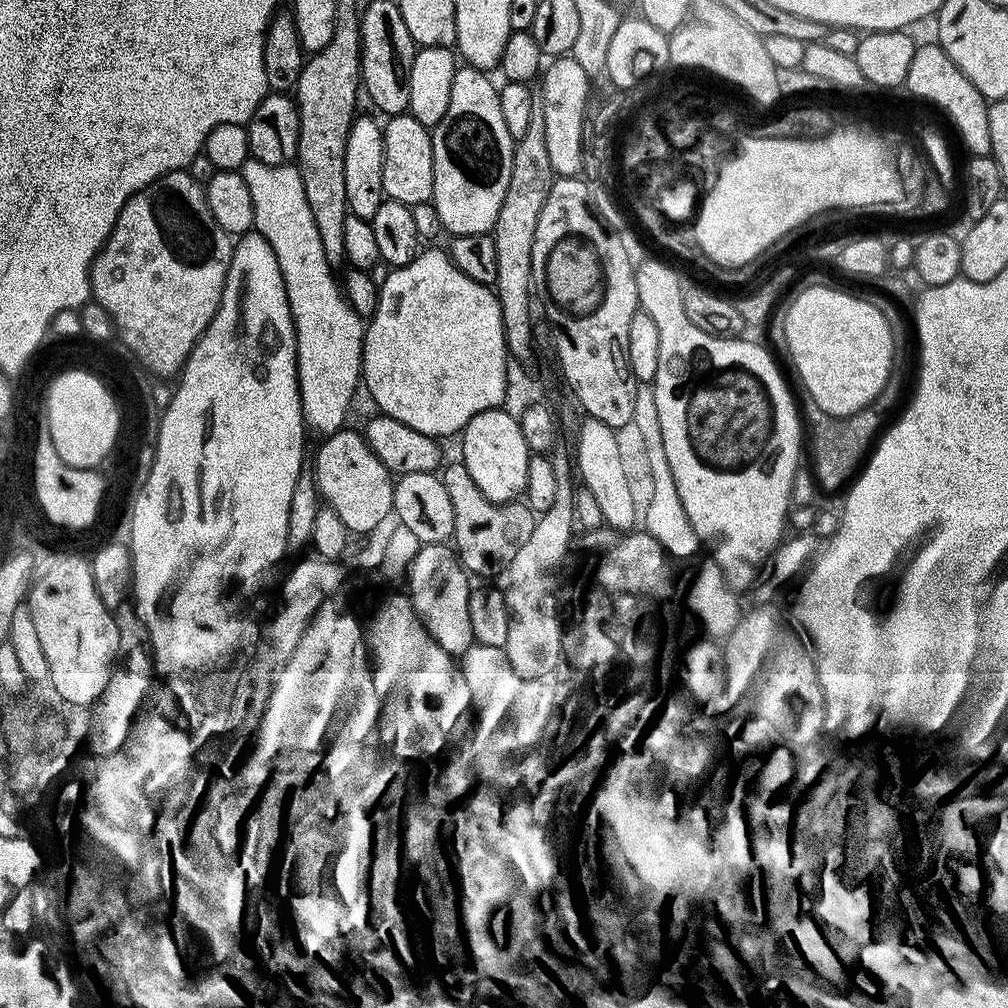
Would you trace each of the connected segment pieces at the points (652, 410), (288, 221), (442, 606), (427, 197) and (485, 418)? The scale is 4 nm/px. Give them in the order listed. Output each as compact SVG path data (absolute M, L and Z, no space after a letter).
M642 382L636 387L633 420L639 425L639 430L643 435L650 472L652 472L652 478L654 478L655 493L653 501L651 501L651 507L649 507L649 513L647 513L645 531L659 542L671 559L678 562L679 560L688 560L694 557L698 550L701 551L702 545L695 530L690 526L689 519L686 518L681 499L678 498L677 487L674 485L669 462L666 460L666 450L663 445L661 426L658 419L658 408L655 405L653 390L649 383Z
M250 158L244 163L242 171L246 178L246 187L250 190L250 198L254 198L255 231L266 238L266 242L274 250L274 258L278 258L278 266L282 270L286 286L286 298L296 327L296 381L300 384L303 423L307 427L309 424L316 432L324 432L323 434L339 432L345 427L344 419L347 418L348 407L356 396L356 387L359 389L362 384L365 321L349 307L349 301L337 277L327 265L314 215L307 205L299 168L292 164L270 166L266 162Z
M421 544L406 573L407 591L416 613L430 635L454 658L463 657L474 643L471 618L474 588L468 585L468 579L469 573L461 564L459 555L448 544Z
M411 114L393 116L387 123L383 125L384 157L382 158L382 186L385 197L409 206L431 201L434 190L431 131Z
M503 410L478 413L462 431L464 455L462 461L473 484L493 504L506 504L528 487L530 451L520 429L519 419Z

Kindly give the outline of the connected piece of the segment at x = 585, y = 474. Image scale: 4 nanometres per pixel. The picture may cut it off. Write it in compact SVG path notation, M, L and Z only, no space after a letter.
M591 418L585 419L574 444L574 466L583 487L590 490L597 499L605 525L621 532L631 531L634 524L633 501L621 459L619 459L615 429Z

